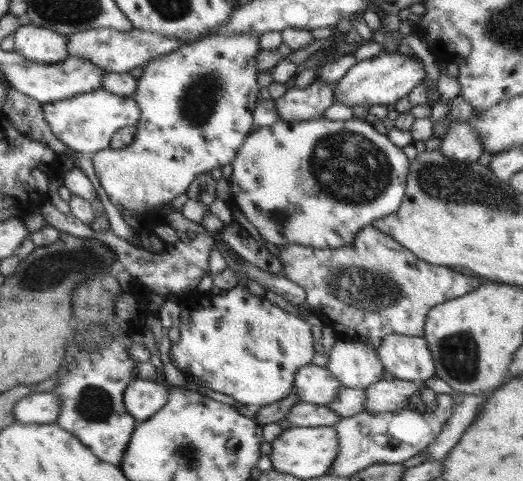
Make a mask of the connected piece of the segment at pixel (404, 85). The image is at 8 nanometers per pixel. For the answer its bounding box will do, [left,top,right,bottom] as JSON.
[336,52,428,108]

